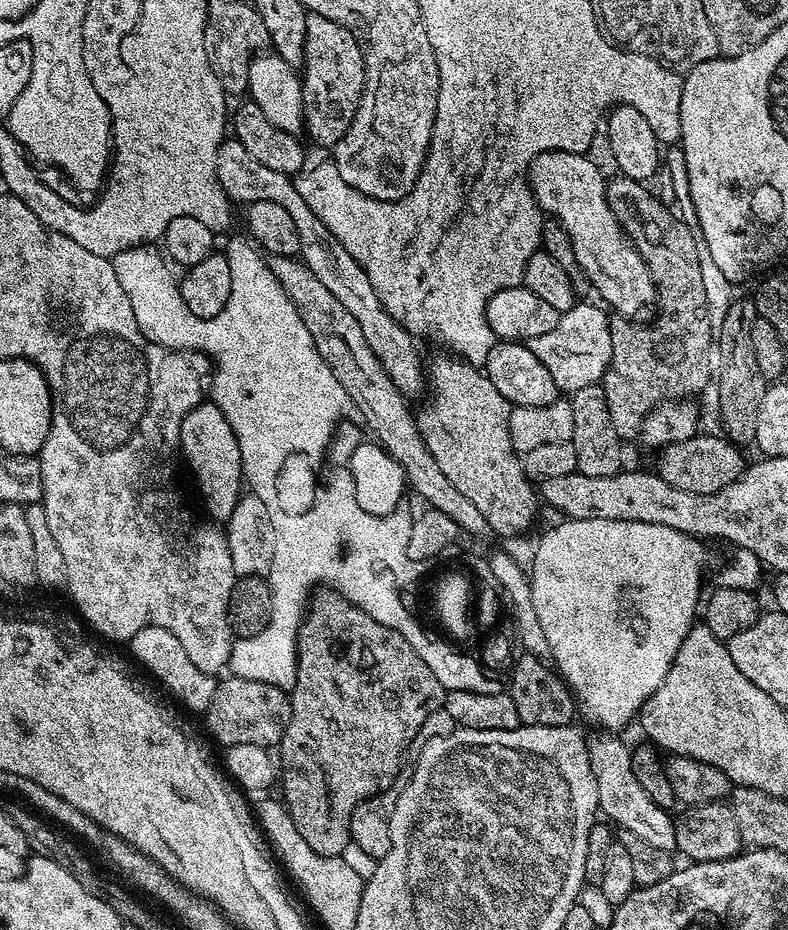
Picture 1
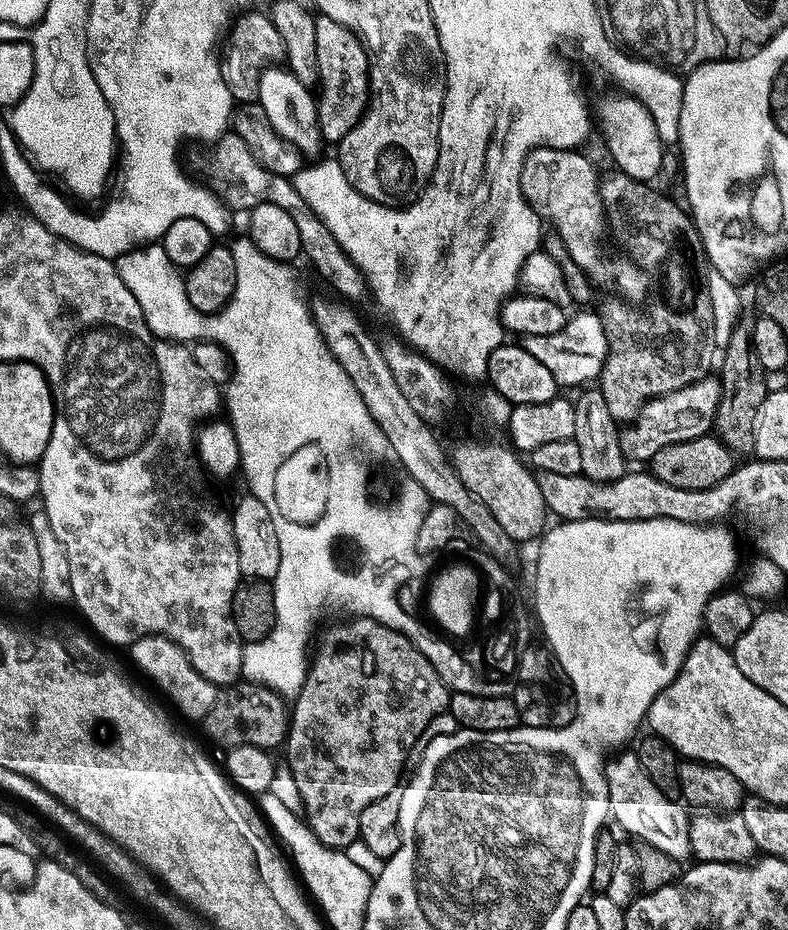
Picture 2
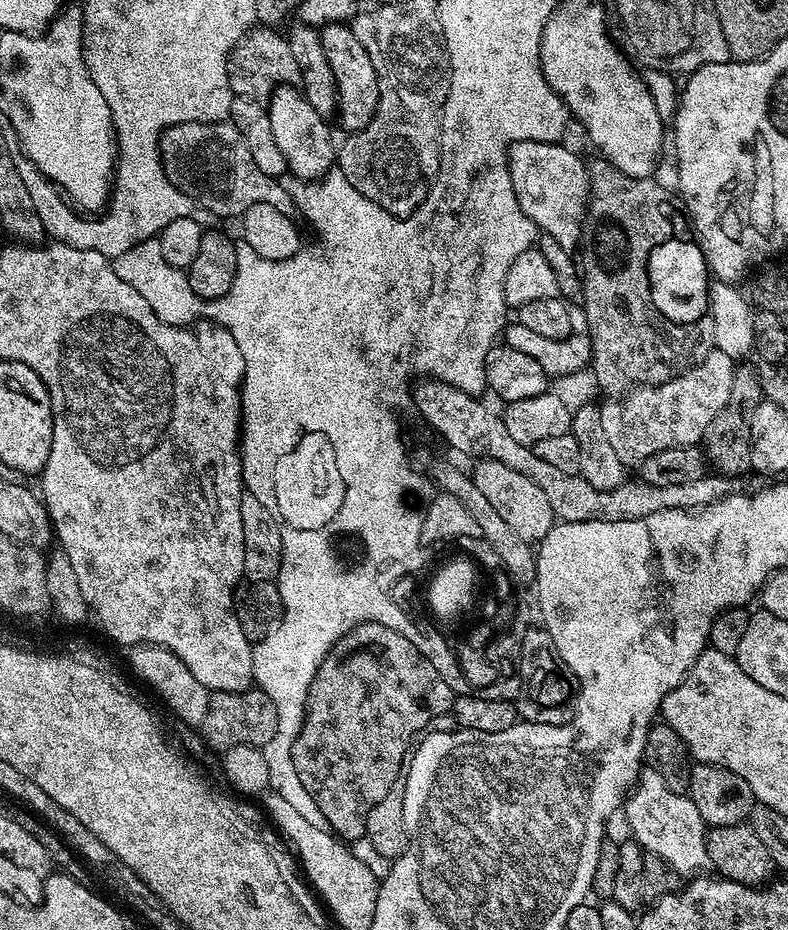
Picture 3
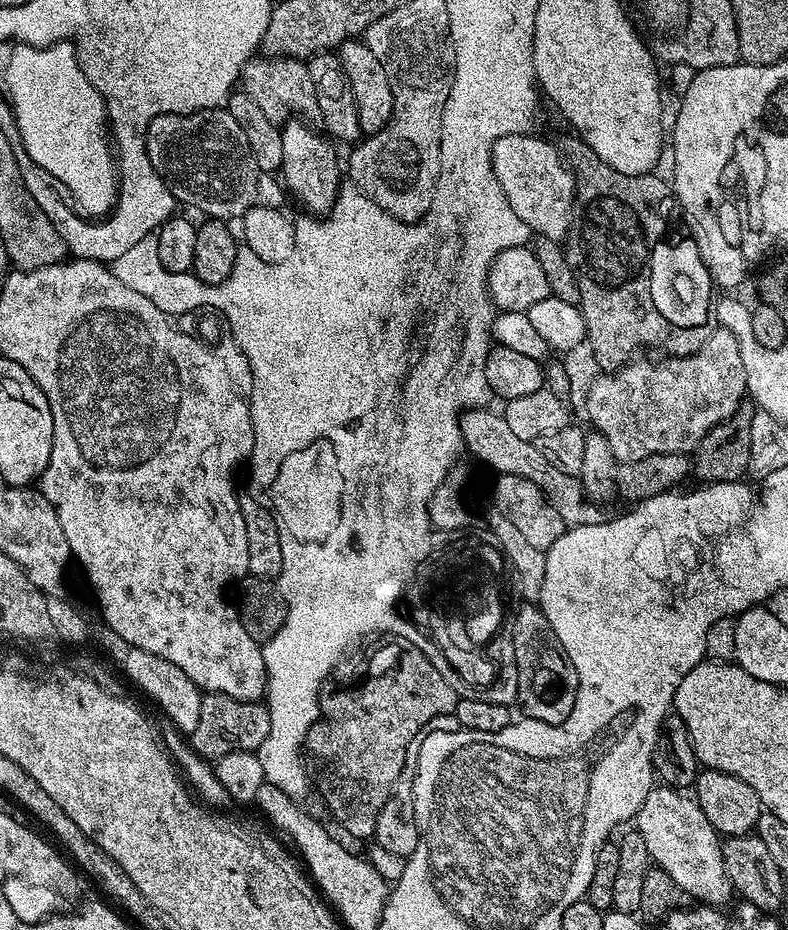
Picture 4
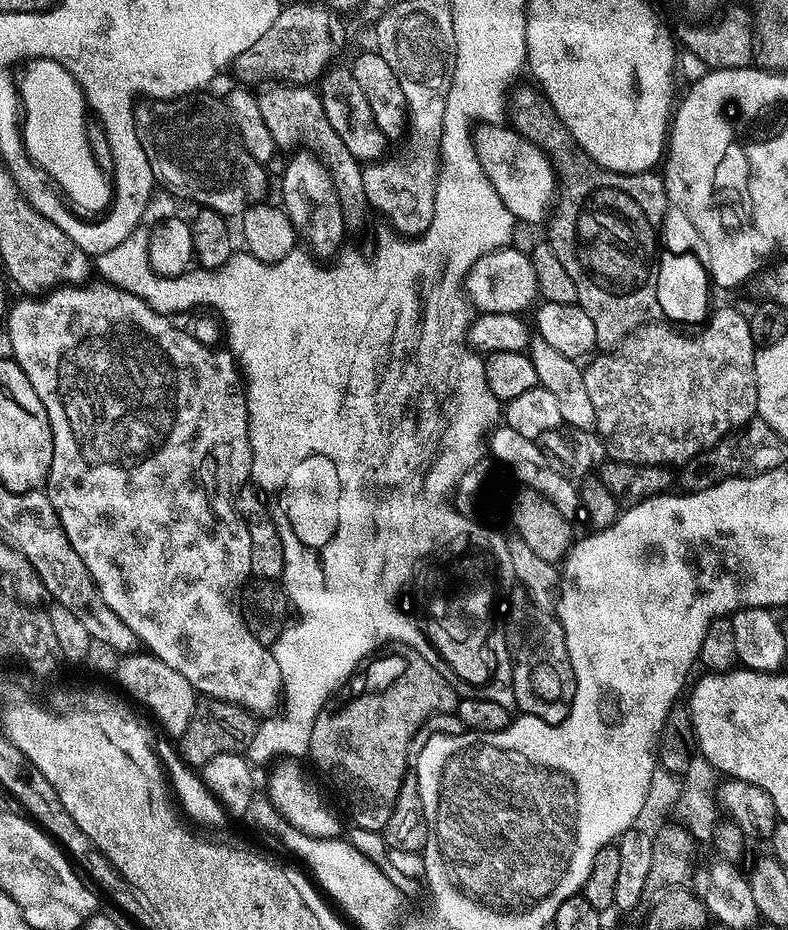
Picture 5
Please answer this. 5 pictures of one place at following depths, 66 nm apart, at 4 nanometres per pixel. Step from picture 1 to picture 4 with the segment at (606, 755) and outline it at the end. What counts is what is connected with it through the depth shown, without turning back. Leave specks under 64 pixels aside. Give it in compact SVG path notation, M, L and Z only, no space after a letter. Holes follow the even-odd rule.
M667 786L653 787L646 802L636 811L634 828L642 842L646 842L652 864L670 874L685 897L693 896L696 899L693 901L708 906L724 906L728 899L733 899L734 889L722 858L721 837L691 795Z

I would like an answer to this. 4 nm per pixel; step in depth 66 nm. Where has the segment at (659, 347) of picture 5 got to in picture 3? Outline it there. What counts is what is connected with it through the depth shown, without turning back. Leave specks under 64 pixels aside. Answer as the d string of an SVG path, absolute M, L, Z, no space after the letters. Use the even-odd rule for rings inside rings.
M712 350L703 361L691 365L671 380L661 384L637 386L623 398L605 399L600 404L602 427L606 429L608 441L618 453L618 458L622 458L626 466L636 466L641 460L650 458L650 454L658 454L658 450L670 450L670 446L699 445L703 441L706 426L710 426L710 421L718 418L718 410L722 410L726 402L730 402L730 390L734 386L736 370L733 357L719 350Z

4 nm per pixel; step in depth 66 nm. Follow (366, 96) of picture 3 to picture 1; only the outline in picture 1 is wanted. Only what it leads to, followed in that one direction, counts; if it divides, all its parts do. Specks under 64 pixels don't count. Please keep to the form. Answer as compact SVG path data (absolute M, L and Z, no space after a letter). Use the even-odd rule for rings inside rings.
M319 14L309 15L306 22L302 83L307 133L312 134L314 143L321 144L325 150L331 150L346 134L346 130L350 130L356 112L360 109L360 100L364 97L364 50L349 28Z

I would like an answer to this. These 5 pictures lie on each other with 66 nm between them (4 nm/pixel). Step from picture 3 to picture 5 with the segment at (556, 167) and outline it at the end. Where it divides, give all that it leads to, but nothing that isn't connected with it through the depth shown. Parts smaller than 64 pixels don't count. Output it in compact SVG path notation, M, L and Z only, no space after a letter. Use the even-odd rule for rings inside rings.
M496 122L491 126L480 126L475 129L473 144L478 154L478 162L482 162L482 170L486 170L486 178L490 178L490 186L498 190L498 198L502 198L506 210L510 210L510 214L515 216L521 225L540 223L543 225L549 219L558 196L556 169L553 168L547 152L542 151L537 144L530 142L522 134L518 134L515 128L511 126L503 128L504 126L503 123Z

